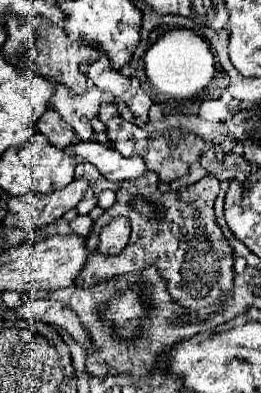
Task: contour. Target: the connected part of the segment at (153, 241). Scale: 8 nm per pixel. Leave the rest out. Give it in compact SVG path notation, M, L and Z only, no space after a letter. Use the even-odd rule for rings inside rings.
M147 171L145 175L125 181L121 189L117 191L117 205L105 211L103 217L99 217L93 223L93 229L87 237L89 245L89 261L85 263L85 269L81 269L81 287L93 287L97 283L107 283L111 279L117 279L125 273L139 273L147 269L149 265L155 265L159 275L167 283L167 291L173 297L173 301L179 307L187 307L191 311L191 317L185 317L183 323L189 323L191 319L207 321L215 311L213 307L219 305L219 299L233 289L233 249L225 241L217 221L213 203L219 193L219 181L215 177L203 177L199 183L185 187L177 193L159 193L157 189L157 175ZM125 197L145 197L149 203L157 205L165 215L161 219L155 219L151 223L149 217L139 215L131 209ZM113 217L127 217L131 221L131 239L123 253L117 257L107 257L97 251L99 247L99 233L101 229L113 219Z

